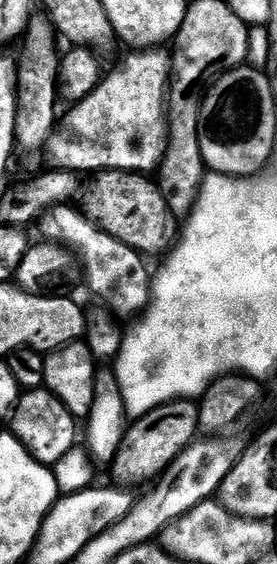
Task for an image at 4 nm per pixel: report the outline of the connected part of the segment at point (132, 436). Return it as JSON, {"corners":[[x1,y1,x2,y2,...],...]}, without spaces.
{"corners":[[177,400,175,402,162,402,155,406,151,412,139,415,136,422,127,427,120,446,116,449,116,457,110,463,115,481,121,487,130,488,132,484,144,482,165,471,173,461,197,441,201,433,200,407,192,400]]}

